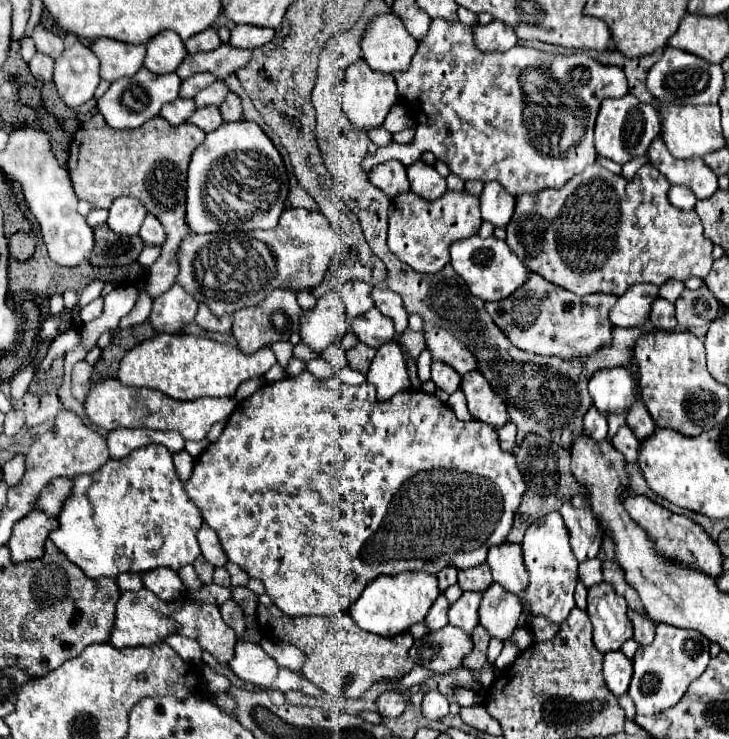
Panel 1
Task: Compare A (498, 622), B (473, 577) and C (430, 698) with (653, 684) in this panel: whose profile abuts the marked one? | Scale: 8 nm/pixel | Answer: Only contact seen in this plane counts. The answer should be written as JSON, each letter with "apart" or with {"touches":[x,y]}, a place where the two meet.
{"A":"apart","B":"apart","C":"apart"}

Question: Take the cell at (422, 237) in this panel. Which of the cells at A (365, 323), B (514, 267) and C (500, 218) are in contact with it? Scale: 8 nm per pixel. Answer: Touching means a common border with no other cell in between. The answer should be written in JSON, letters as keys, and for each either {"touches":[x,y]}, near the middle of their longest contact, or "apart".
{"A":"apart","B":{"touches":[455,241]},"C":{"touches":[480,210]}}

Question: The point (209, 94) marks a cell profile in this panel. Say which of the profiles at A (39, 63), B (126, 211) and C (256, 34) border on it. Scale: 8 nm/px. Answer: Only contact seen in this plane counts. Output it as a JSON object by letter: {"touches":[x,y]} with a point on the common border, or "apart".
{"A":"apart","B":"apart","C":"apart"}

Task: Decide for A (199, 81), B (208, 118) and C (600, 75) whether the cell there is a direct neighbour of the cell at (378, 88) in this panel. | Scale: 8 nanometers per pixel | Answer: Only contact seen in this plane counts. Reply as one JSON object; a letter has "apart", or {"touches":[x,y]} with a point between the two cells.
{"A":"apart","B":"apart","C":{"touches":[396,86]}}

